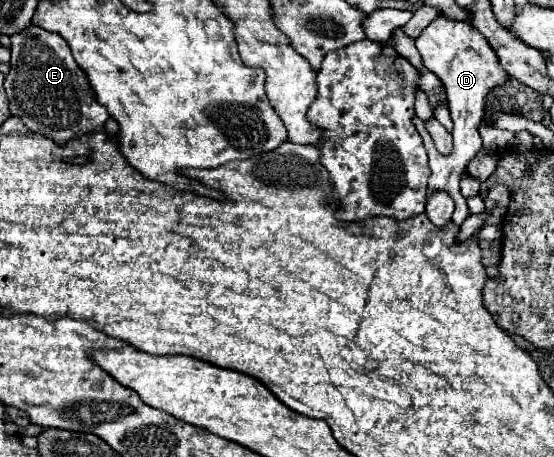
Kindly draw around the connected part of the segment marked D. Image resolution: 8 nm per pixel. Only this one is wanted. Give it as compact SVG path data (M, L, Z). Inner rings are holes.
M436 16L424 30L422 34L416 38L416 48L424 60L424 66L434 72L442 84L446 86L446 94L448 94L448 104L450 104L450 112L452 112L452 122L454 122L454 150L452 154L442 157L437 152L434 142L426 130L425 123L420 118L413 118L416 130L422 137L424 147L429 158L429 167L431 176L428 179L428 190L446 190L452 200L456 204L466 202L466 198L460 194L460 186L458 186L458 178L460 174L466 170L468 162L476 156L476 152L482 148L482 138L478 134L478 126L482 122L484 116L484 102L488 92L498 86L504 84L508 74L506 70L502 70L498 56L494 54L494 50L490 48L488 40L472 26L466 22L458 22L454 18L448 16ZM416 118L422 124L416 124Z

